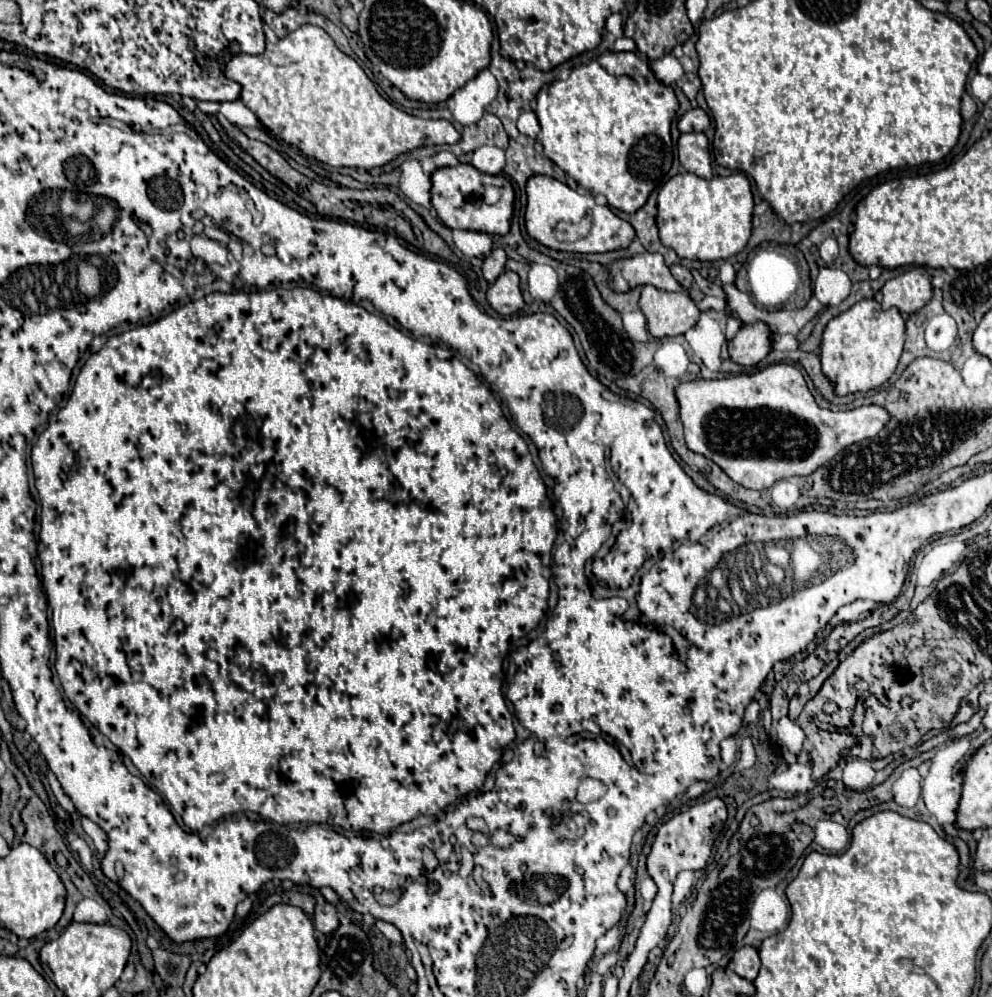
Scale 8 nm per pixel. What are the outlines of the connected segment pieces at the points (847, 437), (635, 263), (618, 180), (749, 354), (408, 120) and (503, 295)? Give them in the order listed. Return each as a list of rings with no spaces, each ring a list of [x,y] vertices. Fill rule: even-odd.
[[[775,363],[775,365],[769,365],[757,373],[751,373],[751,375],[729,375],[729,377],[723,377],[723,379],[695,379],[695,381],[685,381],[685,383],[679,383],[675,387],[675,397],[677,397],[677,403],[679,403],[679,413],[681,413],[681,421],[683,421],[683,427],[685,427],[685,443],[687,447],[693,451],[693,453],[699,453],[707,459],[711,459],[713,463],[717,463],[735,483],[747,487],[747,489],[769,489],[775,481],[779,479],[787,479],[787,477],[793,477],[793,475],[811,475],[811,471],[815,471],[817,467],[821,467],[827,459],[835,457],[841,449],[845,449],[847,445],[851,443],[859,443],[863,439],[869,439],[869,437],[875,437],[887,423],[889,423],[889,413],[885,407],[879,407],[879,405],[867,405],[867,407],[859,407],[859,409],[853,409],[853,411],[839,411],[839,413],[833,413],[833,411],[827,411],[827,409],[821,409],[817,407],[813,395],[809,393],[807,385],[805,385],[805,379],[801,375],[801,371],[791,365],[791,363]]]
[[[659,253],[633,255],[614,261],[611,265],[617,265],[621,269],[631,287],[653,285],[663,291],[683,291],[683,287],[679,287],[679,283],[671,277],[669,267],[663,263],[663,257]]]
[[[603,53],[589,65],[573,69],[565,81],[555,81],[539,91],[535,115],[541,131],[537,141],[543,145],[545,155],[573,177],[579,187],[591,195],[605,195],[609,207],[635,213],[671,169],[673,143],[669,127],[677,109],[673,89],[655,79],[645,59],[635,57],[635,53]]]
[[[765,323],[743,325],[729,341],[729,359],[739,365],[757,365],[771,351],[771,333]]]
[[[315,25],[299,27],[297,31],[279,39],[277,45],[267,43],[261,55],[233,55],[225,65],[225,77],[241,85],[241,103],[259,117],[265,129],[269,129],[277,139],[299,147],[307,157],[313,157],[331,167],[373,169],[421,145],[443,145],[459,141],[459,133],[449,121],[425,121],[407,115],[385,101],[377,93],[373,81],[357,65],[357,61],[341,53],[335,43],[331,43],[331,37]]]
[[[503,271],[495,283],[487,289],[487,301],[499,315],[513,315],[523,307],[523,297],[519,289],[519,275],[513,271]]]

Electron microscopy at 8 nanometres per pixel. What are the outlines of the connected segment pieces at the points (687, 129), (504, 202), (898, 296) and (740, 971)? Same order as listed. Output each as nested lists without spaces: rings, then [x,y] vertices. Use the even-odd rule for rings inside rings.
[[[691,109],[687,111],[679,121],[677,121],[677,129],[681,133],[691,133],[691,131],[705,131],[709,127],[709,117],[703,109]]]
[[[459,163],[455,167],[441,167],[431,175],[431,205],[437,211],[437,217],[449,229],[469,229],[505,235],[509,231],[513,211],[513,187],[503,175],[487,175],[477,171],[469,163]],[[489,185],[495,185],[501,191],[501,199],[495,205],[483,201],[483,191]]]
[[[913,267],[893,279],[881,289],[881,307],[899,309],[899,313],[915,313],[933,295],[931,277],[925,267]]]
[[[741,947],[731,959],[731,967],[739,977],[753,981],[759,973],[759,967],[761,967],[757,949],[755,947]]]

